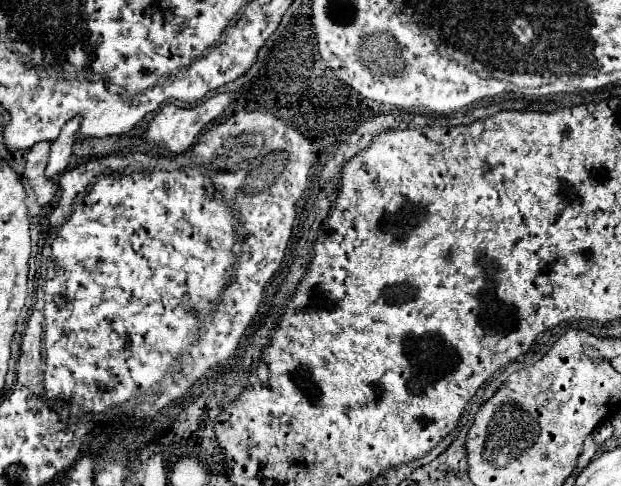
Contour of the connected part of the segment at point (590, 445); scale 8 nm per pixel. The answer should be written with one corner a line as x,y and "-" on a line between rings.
593,430
587,438
585,438
585,448
583,448
583,452
581,452
581,456
579,456
579,468
585,468
591,460
593,460
593,456
595,456
595,452
597,452
597,442
595,442
595,432
597,430

